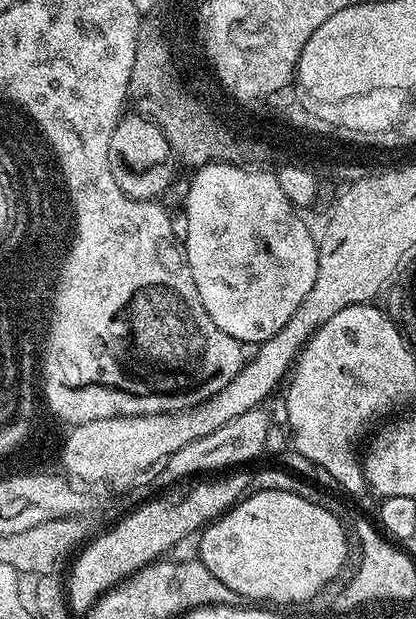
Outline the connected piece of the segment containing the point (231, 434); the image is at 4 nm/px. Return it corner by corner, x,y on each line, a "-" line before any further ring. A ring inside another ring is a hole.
263,407
246,410
246,414
238,414
238,418
226,422
226,426
218,426
218,430
214,430
214,434
199,437
197,440
186,443
186,446
182,446
176,453
169,454
168,458
163,461
163,483
168,486
174,484
172,470
174,470
175,478
181,481
189,473
220,474
225,470
247,465
244,463
254,459
263,450
264,443
268,440
268,416
264,411

